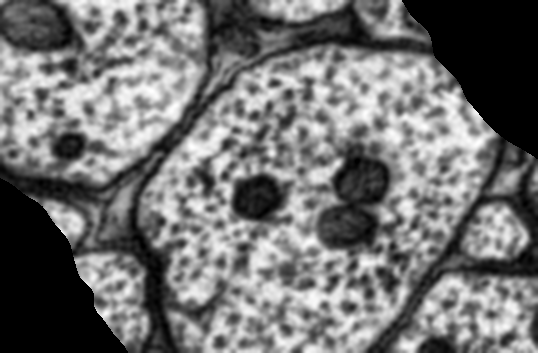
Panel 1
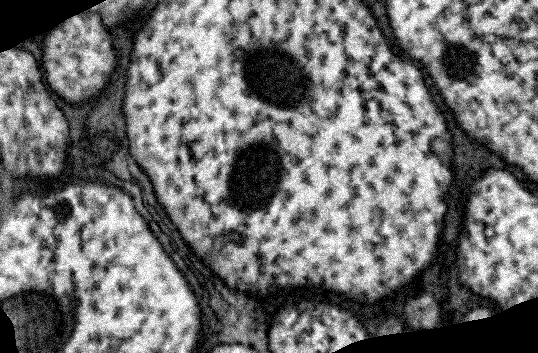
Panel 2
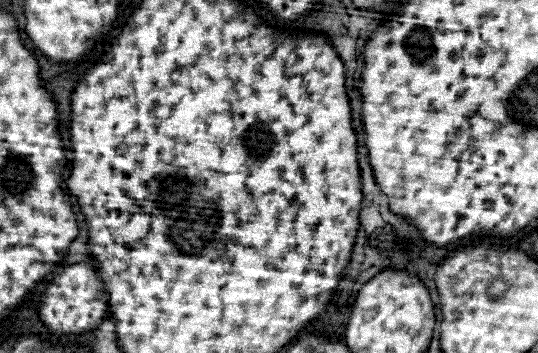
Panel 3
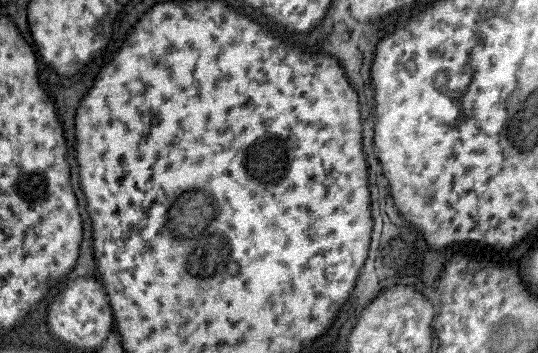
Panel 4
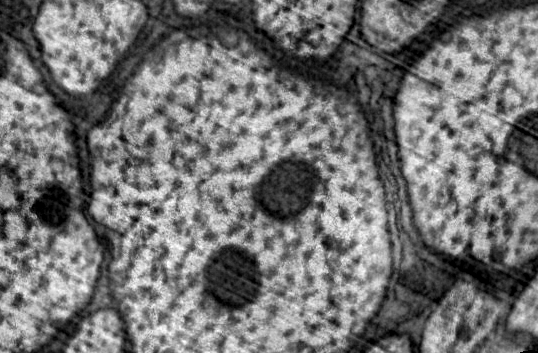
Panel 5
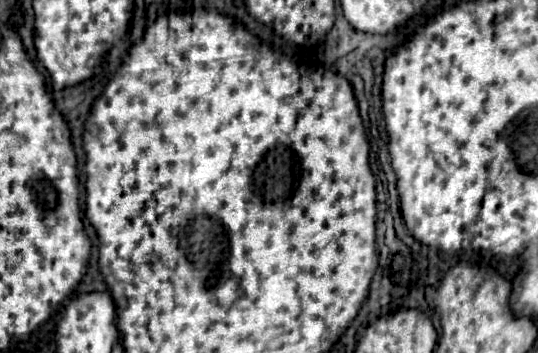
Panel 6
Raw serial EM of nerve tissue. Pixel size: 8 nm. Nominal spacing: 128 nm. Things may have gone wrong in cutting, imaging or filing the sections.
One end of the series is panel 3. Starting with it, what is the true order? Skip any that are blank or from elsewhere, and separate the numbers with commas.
3, 1, 4, 6, 2, 5

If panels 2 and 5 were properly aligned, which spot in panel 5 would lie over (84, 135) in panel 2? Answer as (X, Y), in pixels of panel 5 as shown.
(419, 293)

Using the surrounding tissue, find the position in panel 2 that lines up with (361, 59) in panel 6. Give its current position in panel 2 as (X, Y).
(236, 322)

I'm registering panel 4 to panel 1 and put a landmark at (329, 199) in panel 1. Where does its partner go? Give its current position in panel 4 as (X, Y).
(212, 206)

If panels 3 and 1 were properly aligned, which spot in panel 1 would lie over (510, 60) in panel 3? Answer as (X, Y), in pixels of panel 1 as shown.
(22, 74)

